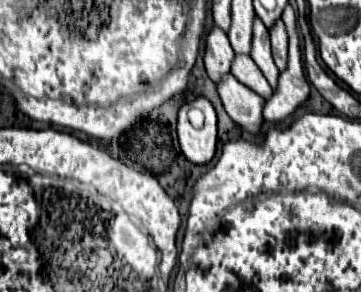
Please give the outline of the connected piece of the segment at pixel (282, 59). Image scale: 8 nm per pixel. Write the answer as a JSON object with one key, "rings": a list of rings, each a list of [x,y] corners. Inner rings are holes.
{"rings":[[[278,19],[274,27],[270,27],[270,41],[272,41],[272,57],[276,67],[282,71],[286,69],[286,53],[288,53],[288,35],[284,23]]]}

